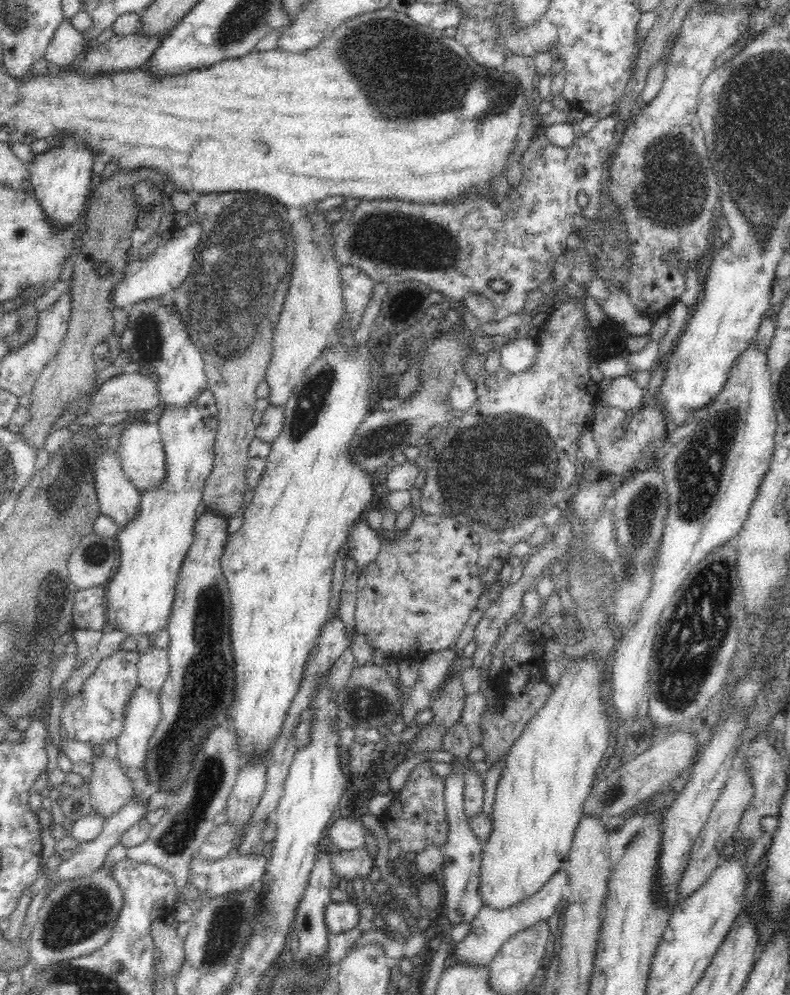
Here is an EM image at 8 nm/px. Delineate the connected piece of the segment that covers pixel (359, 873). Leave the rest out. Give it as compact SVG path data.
M365 848L342 850L339 853L328 853L332 857L332 873L348 880L356 877L367 882L373 863L372 857Z

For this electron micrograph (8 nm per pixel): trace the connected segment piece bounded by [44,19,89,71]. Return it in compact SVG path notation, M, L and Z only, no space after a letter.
M64 19L61 26L58 26L50 46L46 48L44 58L50 71L64 70L72 67L86 52L88 46L82 33L74 29L70 20Z

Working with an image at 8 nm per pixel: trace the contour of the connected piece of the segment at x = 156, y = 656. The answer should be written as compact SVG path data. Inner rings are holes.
M151 646L146 652L139 653L137 680L149 691L158 693L169 673L167 649Z

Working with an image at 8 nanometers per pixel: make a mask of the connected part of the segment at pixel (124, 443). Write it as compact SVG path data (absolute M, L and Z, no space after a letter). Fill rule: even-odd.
M143 418L127 421L120 434L117 452L119 452L123 471L138 491L156 490L162 484L162 479L165 477L166 459L158 422L147 422Z

